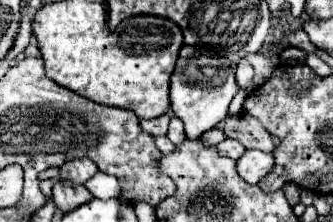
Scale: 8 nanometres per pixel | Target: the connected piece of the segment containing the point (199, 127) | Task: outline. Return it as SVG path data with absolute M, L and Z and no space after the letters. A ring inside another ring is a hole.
M182 47L180 49L180 57L176 61L176 69L170 79L170 109L178 119L182 119L188 139L198 139L202 133L216 127L228 115L228 105L234 99L236 91L238 91L238 85L234 79L234 69L230 67L230 61L226 57L216 57L216 55L212 55L204 49L198 49L198 47ZM184 49L194 49L194 55L184 59Z

